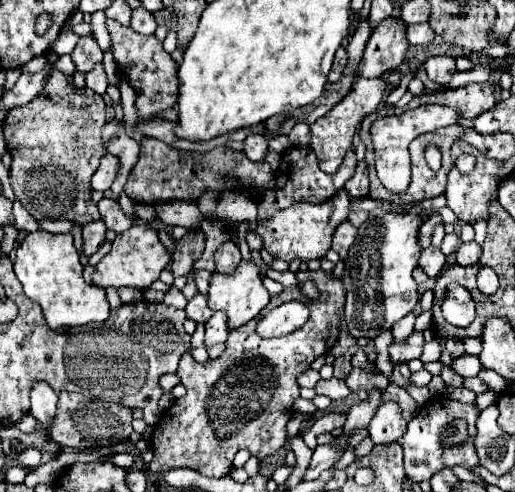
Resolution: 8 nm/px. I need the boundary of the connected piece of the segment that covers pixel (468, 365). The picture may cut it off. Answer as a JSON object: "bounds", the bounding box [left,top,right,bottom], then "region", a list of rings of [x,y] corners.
{"bounds":[452,353,482,377],"region":[[[464,353],[462,357],[456,357],[456,359],[454,359],[452,369],[454,369],[458,375],[462,375],[462,377],[474,377],[474,375],[478,375],[478,371],[482,369],[482,365],[480,365],[478,357]]]}

